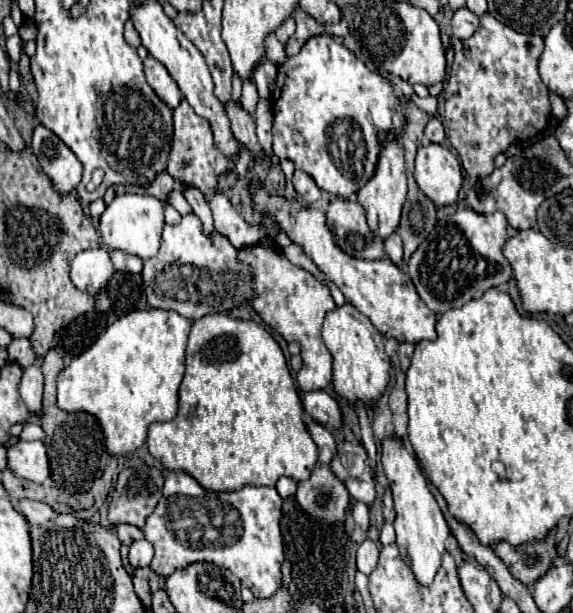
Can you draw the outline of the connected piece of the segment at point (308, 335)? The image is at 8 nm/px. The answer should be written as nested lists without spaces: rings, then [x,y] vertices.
[[[246,246],[240,250],[240,260],[246,262],[254,272],[252,280],[256,296],[252,298],[252,306],[256,308],[256,312],[282,338],[286,338],[288,342],[298,342],[302,346],[304,364],[296,374],[302,394],[312,390],[324,390],[332,382],[332,354],[320,338],[320,328],[324,322],[324,314],[336,308],[328,286],[316,280],[308,270],[294,266],[278,252],[276,246]]]

